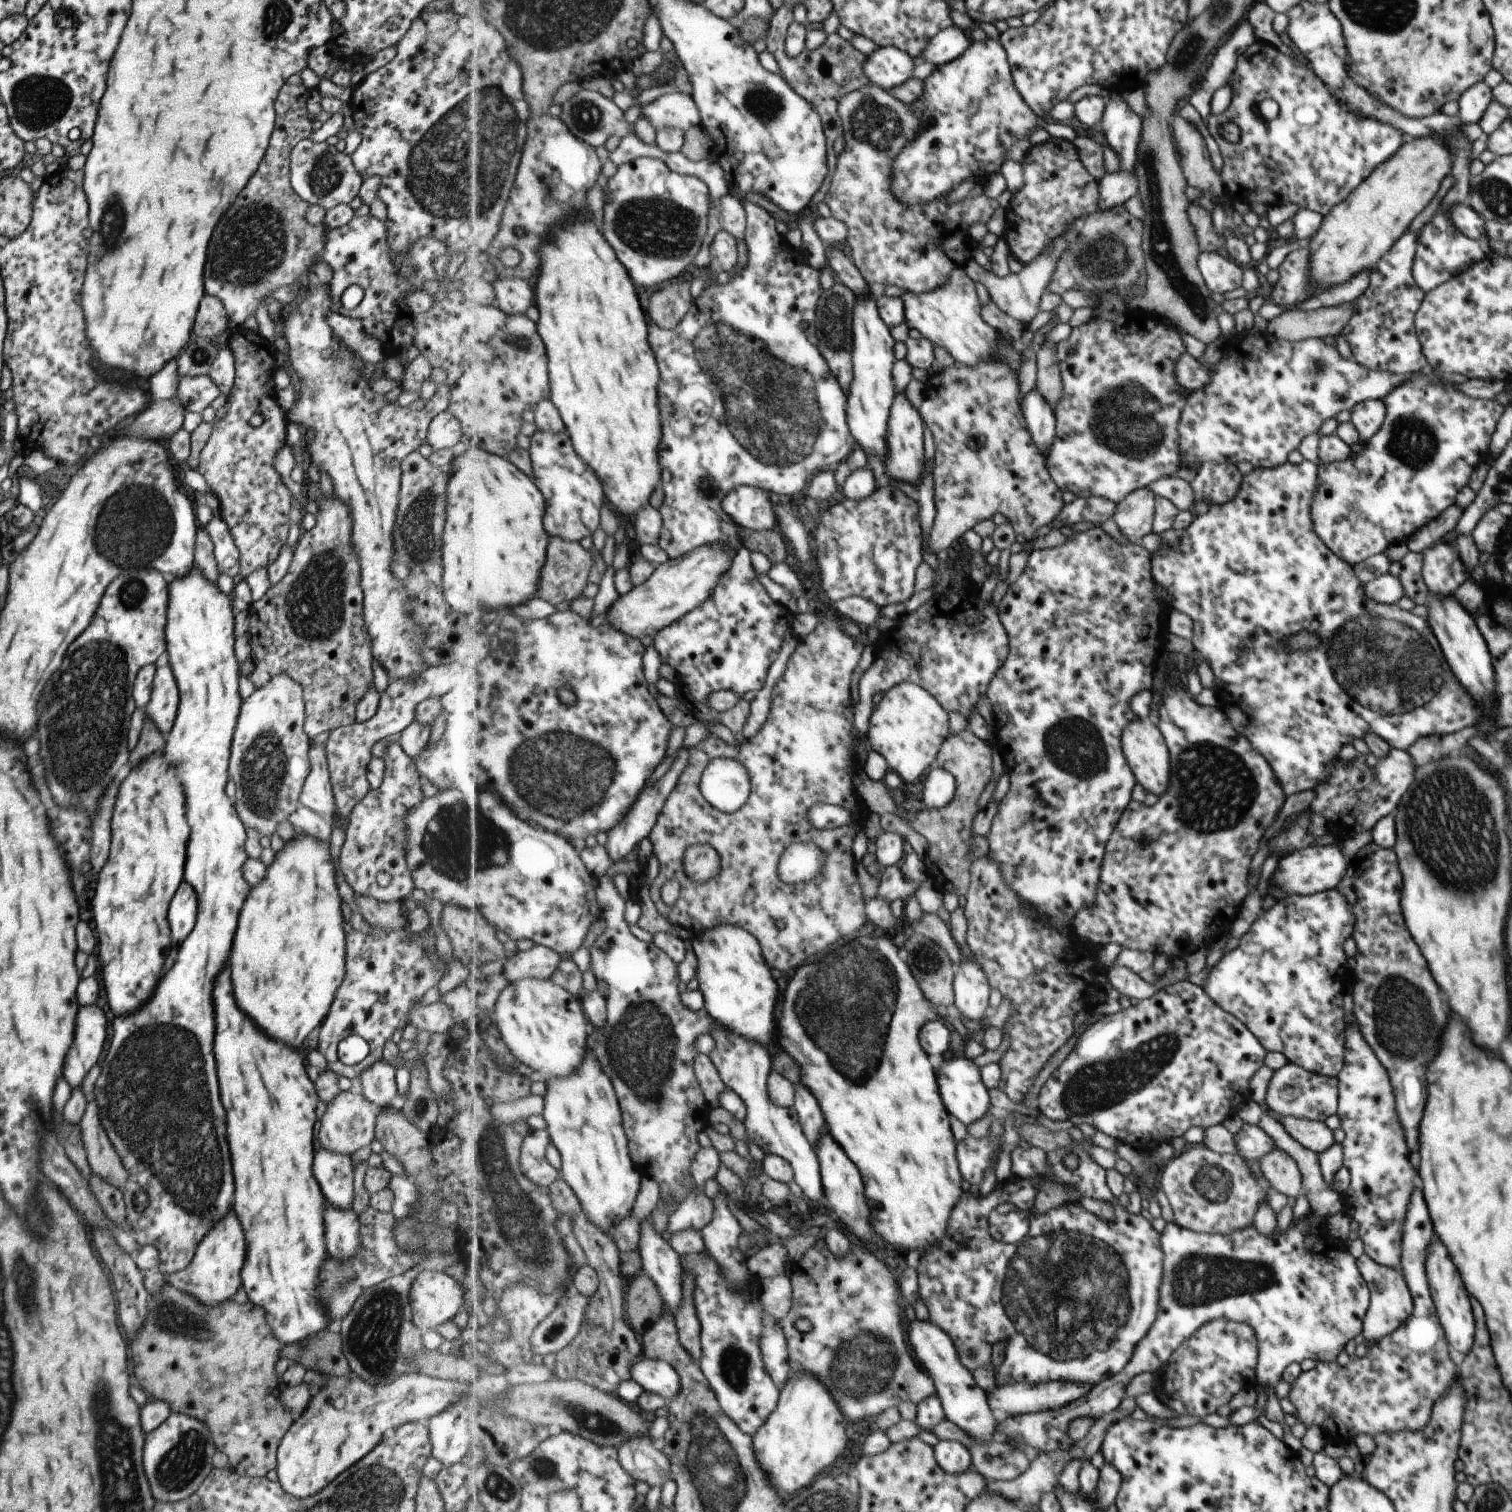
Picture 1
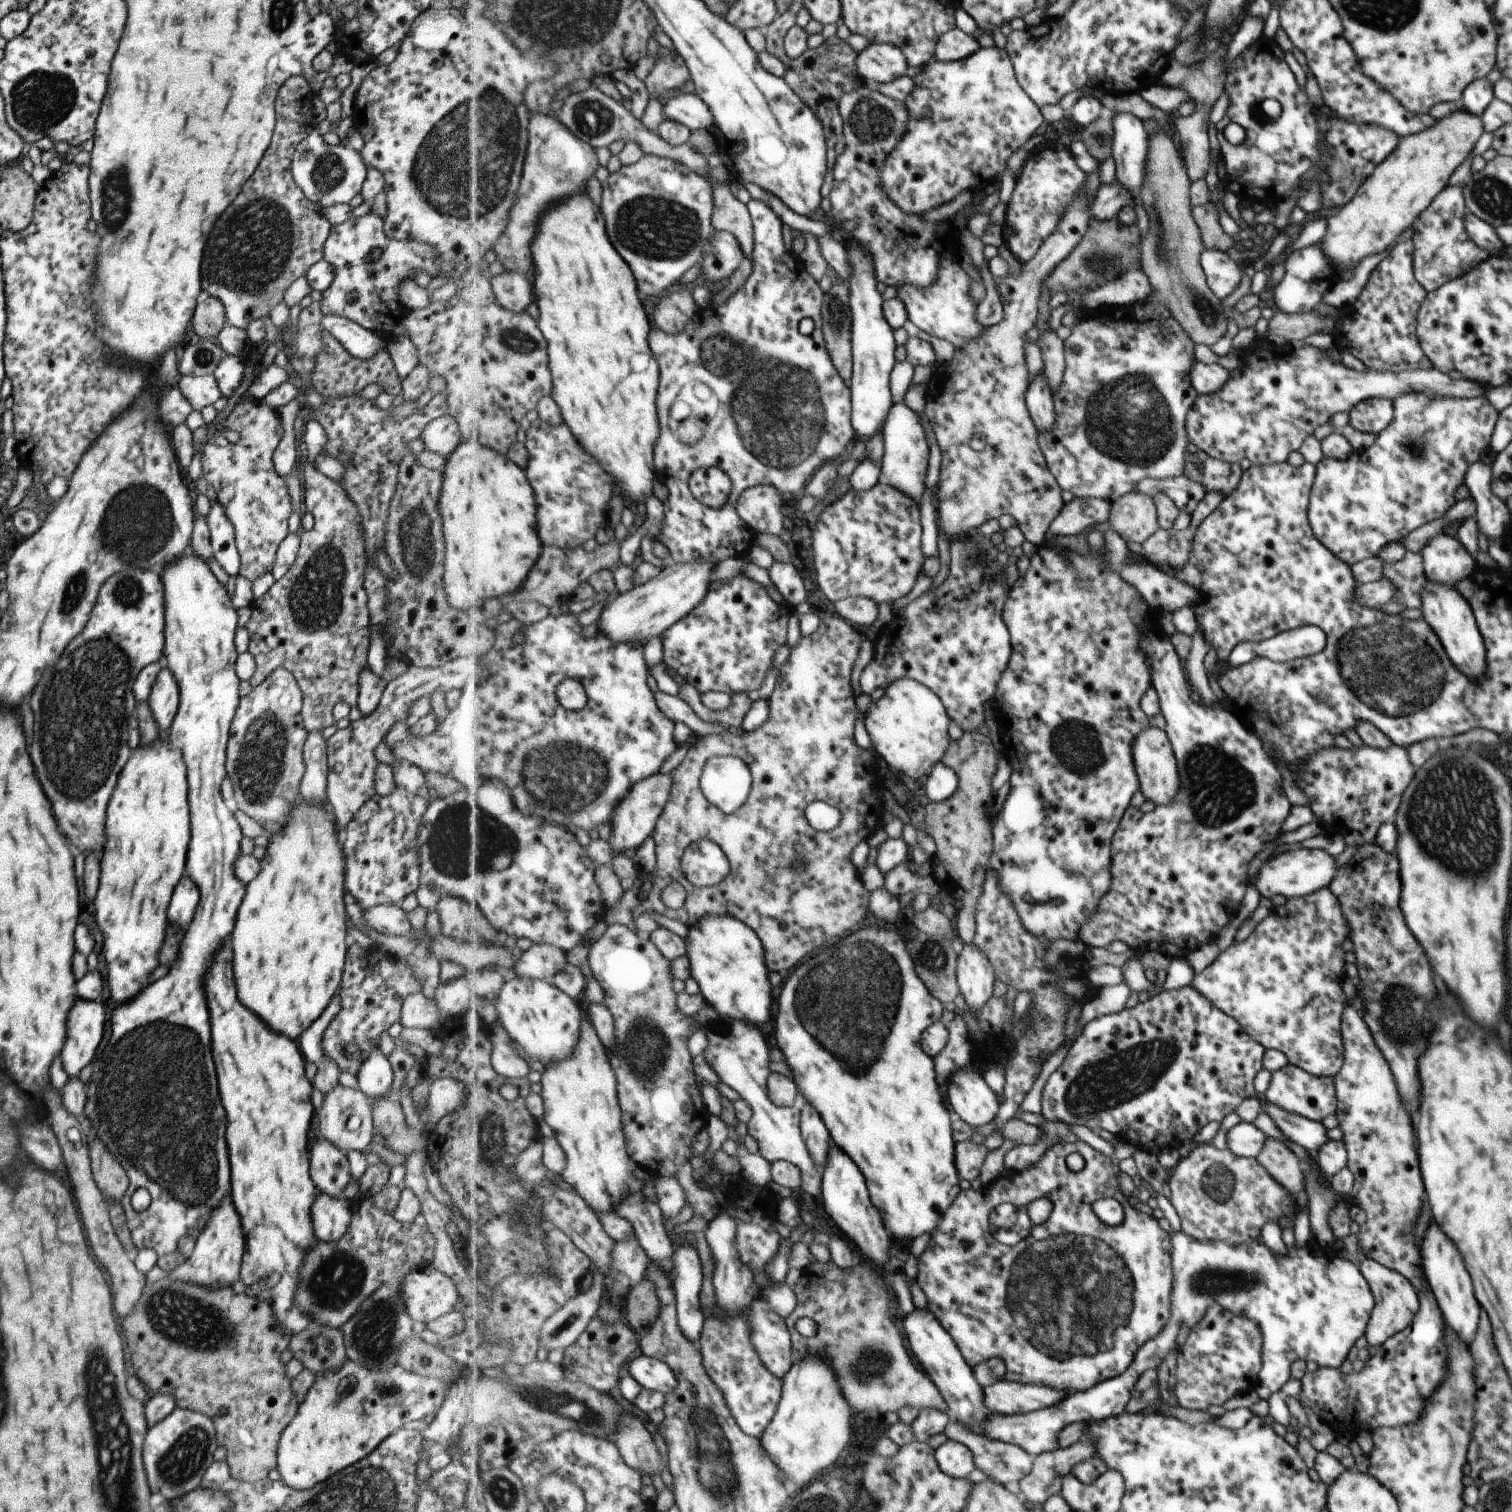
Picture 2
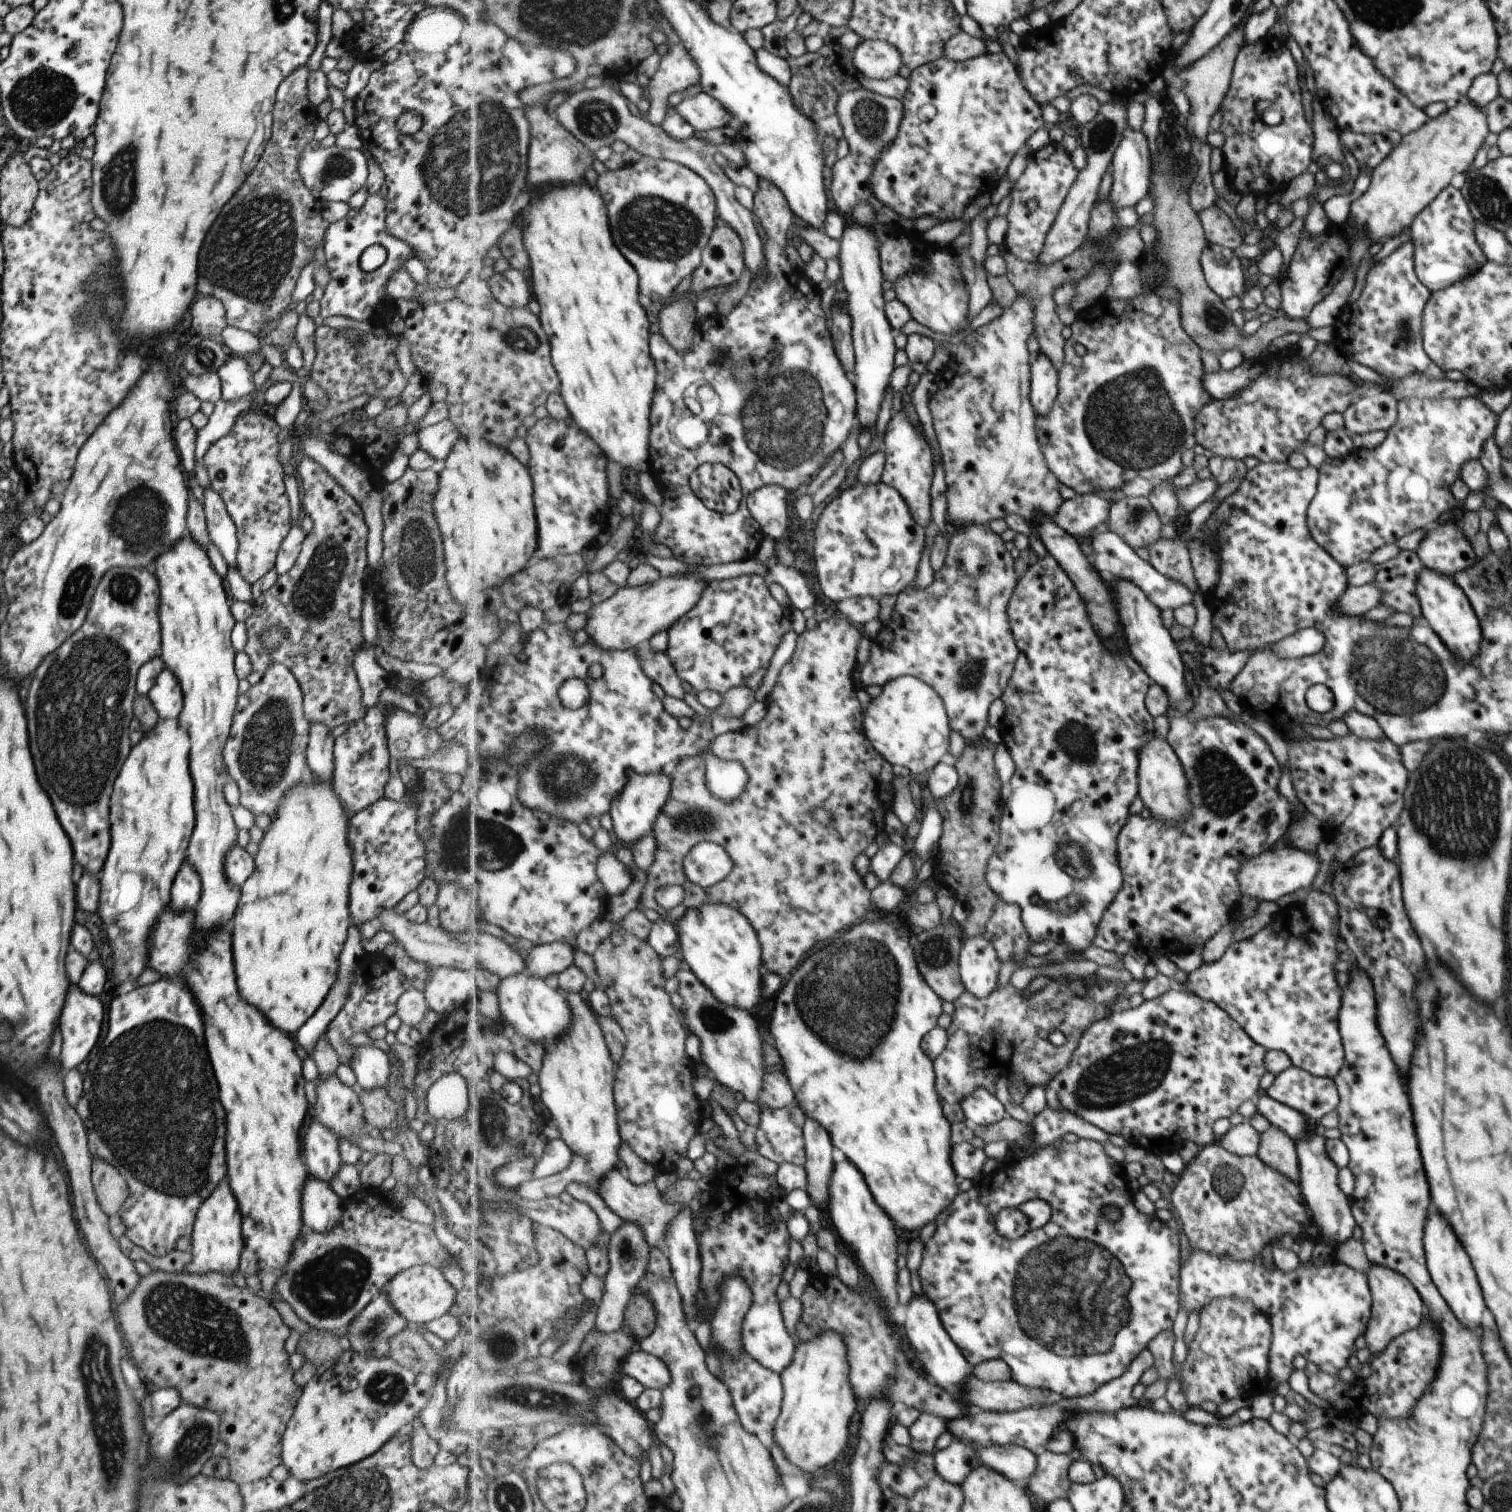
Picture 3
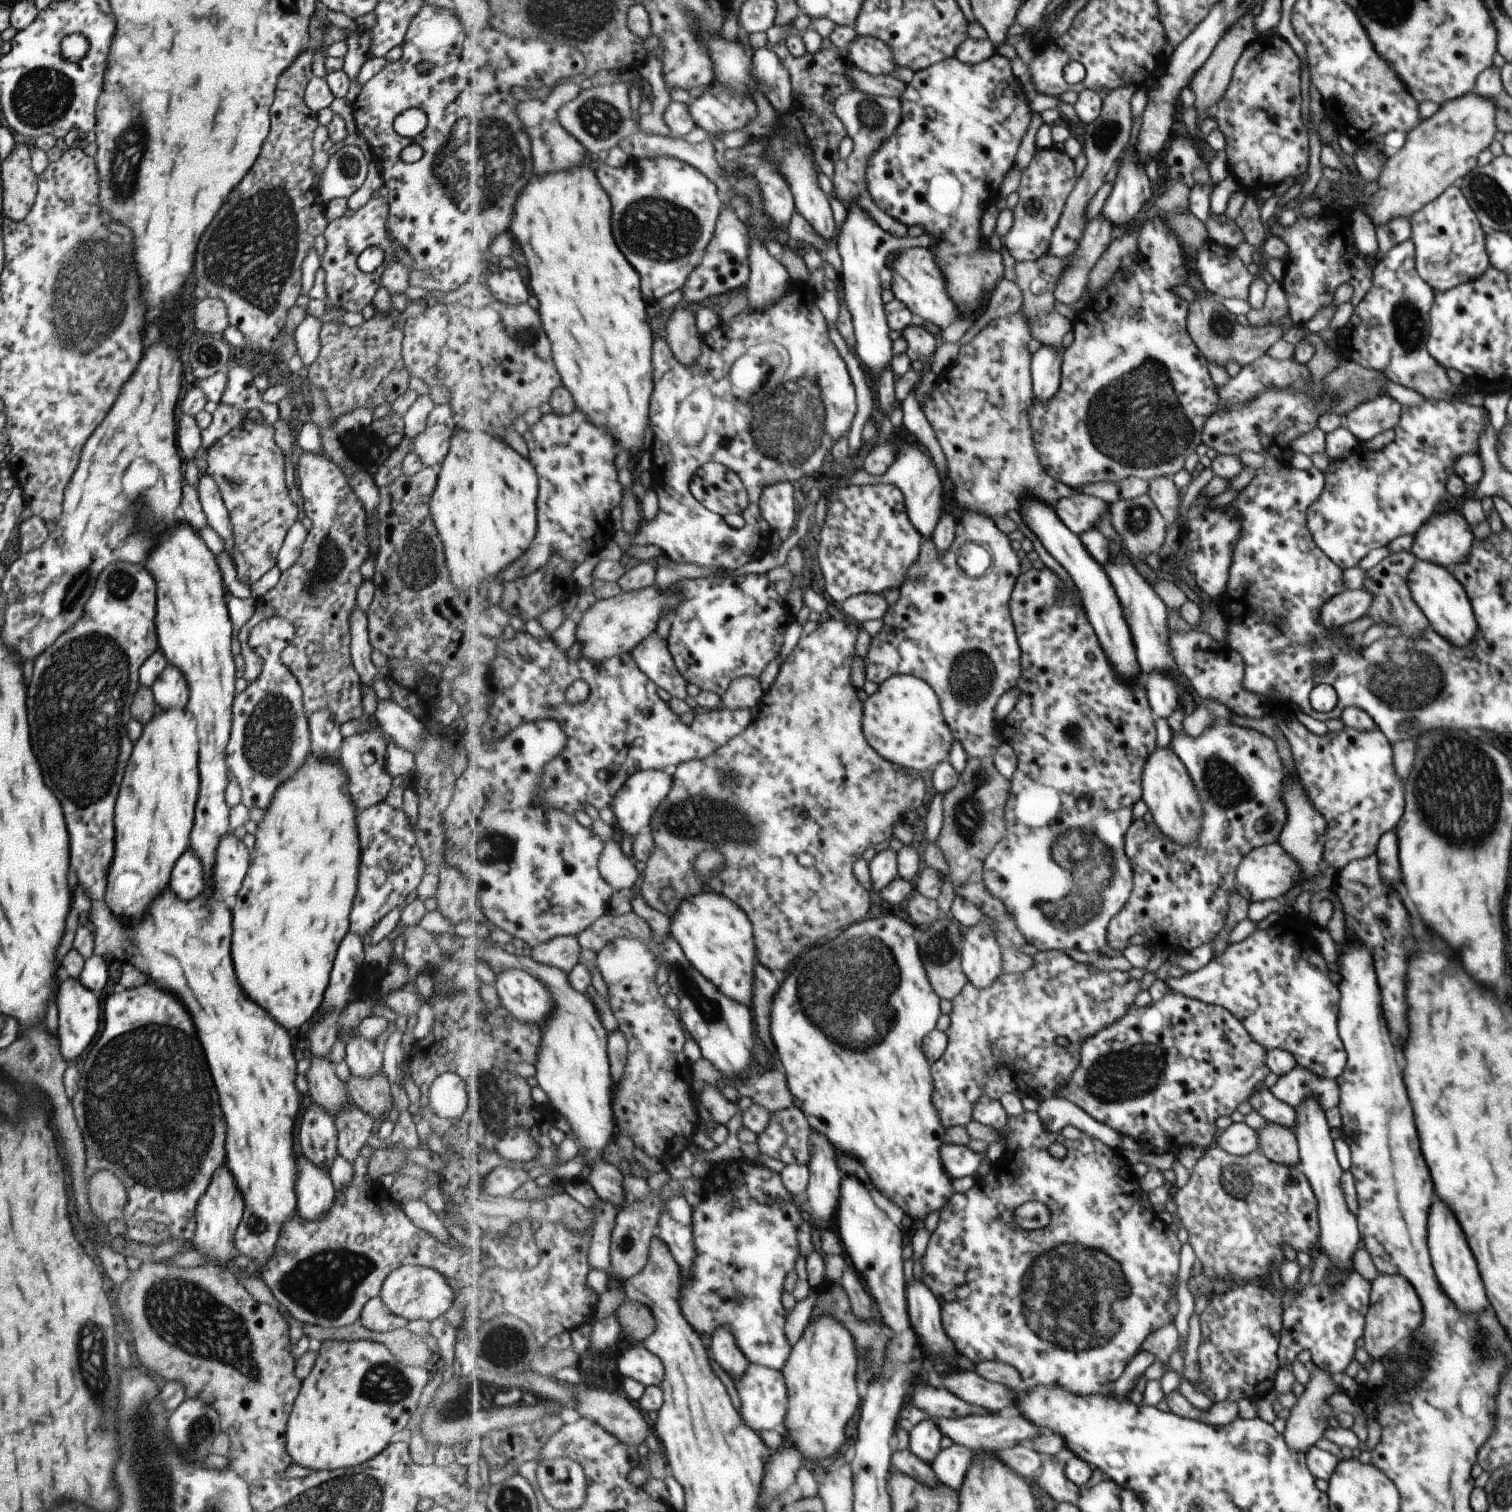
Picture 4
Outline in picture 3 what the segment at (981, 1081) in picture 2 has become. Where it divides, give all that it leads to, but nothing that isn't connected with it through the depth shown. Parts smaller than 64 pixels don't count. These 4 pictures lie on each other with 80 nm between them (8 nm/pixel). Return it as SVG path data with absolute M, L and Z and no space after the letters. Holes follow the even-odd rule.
M986 1088L977 1089L970 1097L964 1098L962 1105L970 1126L994 1125L1007 1116L1001 1100Z

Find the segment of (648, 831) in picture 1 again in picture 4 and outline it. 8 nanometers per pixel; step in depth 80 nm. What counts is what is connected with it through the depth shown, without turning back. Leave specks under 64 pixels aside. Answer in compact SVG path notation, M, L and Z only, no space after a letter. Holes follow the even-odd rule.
M645 770L637 772L636 775L628 779L628 783L616 795L612 803L614 818L616 818L619 828L625 834L635 836L643 832L653 822L653 816L661 804L668 799L672 792L674 776L672 770Z

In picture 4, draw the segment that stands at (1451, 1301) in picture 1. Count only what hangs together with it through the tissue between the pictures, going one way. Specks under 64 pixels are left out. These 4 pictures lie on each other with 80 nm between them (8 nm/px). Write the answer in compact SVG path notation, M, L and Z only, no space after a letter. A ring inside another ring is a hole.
M1433 1200L1433 1212L1429 1212L1429 1238L1427 1238L1429 1260L1432 1262L1433 1274L1437 1282L1444 1290L1445 1296L1453 1301L1453 1306L1459 1312L1471 1314L1479 1308L1487 1306L1487 1298L1483 1294L1483 1284L1475 1266L1475 1260L1471 1256L1471 1250L1467 1248L1465 1236L1451 1214L1451 1210L1439 1200Z

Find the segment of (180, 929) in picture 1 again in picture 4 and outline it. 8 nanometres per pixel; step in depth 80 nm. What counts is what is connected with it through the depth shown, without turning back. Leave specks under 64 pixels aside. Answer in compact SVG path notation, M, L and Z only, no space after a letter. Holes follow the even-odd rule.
M187 849L177 860L177 864L171 868L171 880L169 888L175 892L181 900L191 900L193 896L199 896L203 892L204 872L197 856Z

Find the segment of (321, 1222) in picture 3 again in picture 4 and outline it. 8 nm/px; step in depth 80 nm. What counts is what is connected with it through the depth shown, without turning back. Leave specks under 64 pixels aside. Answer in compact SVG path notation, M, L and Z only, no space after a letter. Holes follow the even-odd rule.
M303 1157L297 1160L297 1178L295 1178L295 1200L297 1212L303 1220L321 1220L333 1206L334 1189L327 1168L319 1168Z

